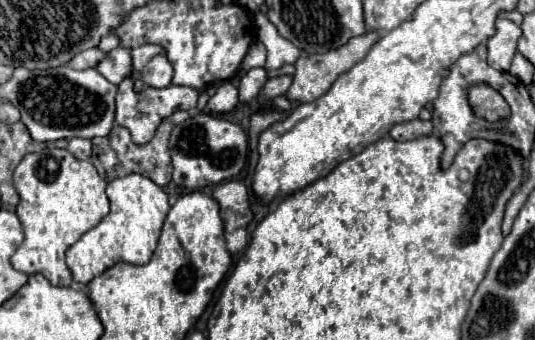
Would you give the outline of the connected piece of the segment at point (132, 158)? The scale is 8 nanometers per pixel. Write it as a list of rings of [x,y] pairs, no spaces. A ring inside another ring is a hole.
[[[181,112],[181,118],[177,116],[169,116],[161,122],[161,126],[157,128],[155,132],[155,138],[149,142],[149,144],[143,144],[143,146],[137,146],[133,144],[131,136],[129,136],[129,130],[123,128],[123,126],[113,126],[111,132],[103,138],[93,138],[93,154],[91,154],[91,164],[97,168],[97,172],[101,174],[101,178],[105,182],[111,182],[115,178],[121,178],[121,176],[127,176],[131,172],[137,172],[137,174],[143,174],[147,178],[151,178],[155,184],[159,186],[165,186],[169,180],[171,180],[171,172],[173,172],[173,166],[171,166],[171,156],[169,156],[169,150],[167,150],[167,142],[169,142],[169,128],[173,128],[175,124],[183,122],[185,120],[185,112]]]

